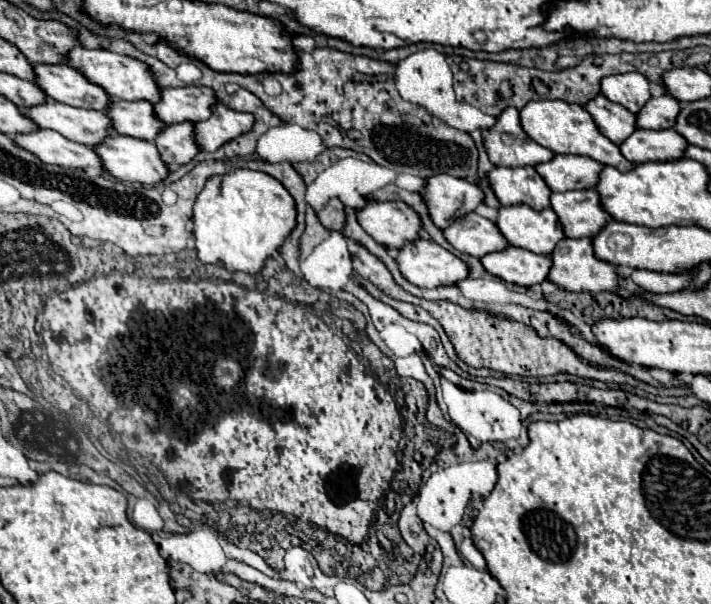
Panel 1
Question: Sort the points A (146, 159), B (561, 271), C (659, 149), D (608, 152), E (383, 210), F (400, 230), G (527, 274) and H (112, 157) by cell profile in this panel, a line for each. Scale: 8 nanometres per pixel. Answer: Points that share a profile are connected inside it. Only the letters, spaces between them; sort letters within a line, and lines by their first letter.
A H
B
C
D
E F
G

